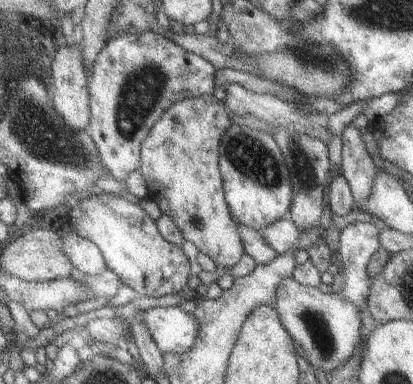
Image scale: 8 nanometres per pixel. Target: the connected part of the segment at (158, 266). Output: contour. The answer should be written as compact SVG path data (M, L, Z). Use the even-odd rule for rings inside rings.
M103 191L72 202L70 207L66 216L78 230L76 233L97 245L107 268L122 280L123 285L134 289L142 297L177 294L188 286L190 260L181 245L167 242L161 236L156 222L139 203L131 203L123 196Z

